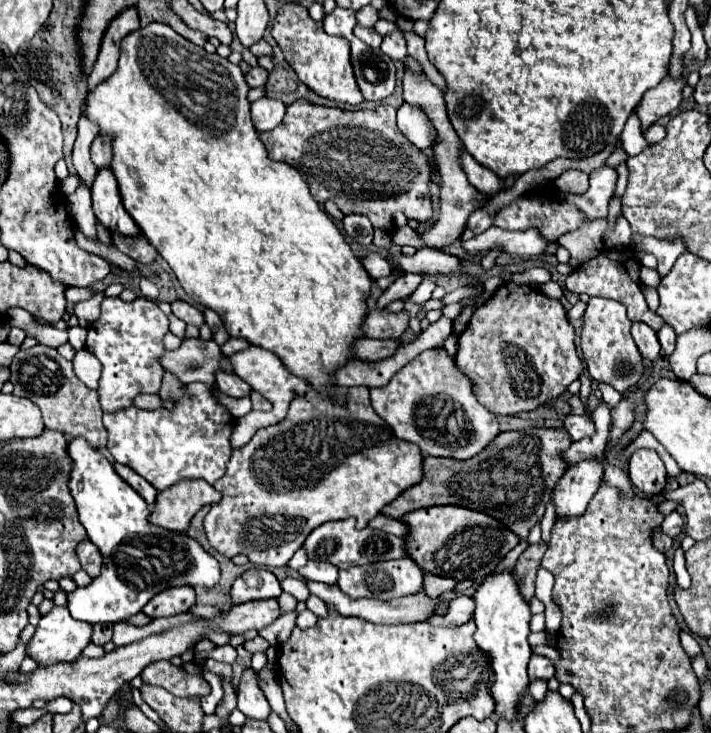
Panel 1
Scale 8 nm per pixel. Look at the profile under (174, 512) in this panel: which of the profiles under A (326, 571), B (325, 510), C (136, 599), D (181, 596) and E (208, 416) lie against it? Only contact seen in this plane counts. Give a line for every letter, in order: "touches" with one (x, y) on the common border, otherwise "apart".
A: apart
B: touches (219, 492)
C: touches (163, 526)
D: apart
E: touches (187, 478)

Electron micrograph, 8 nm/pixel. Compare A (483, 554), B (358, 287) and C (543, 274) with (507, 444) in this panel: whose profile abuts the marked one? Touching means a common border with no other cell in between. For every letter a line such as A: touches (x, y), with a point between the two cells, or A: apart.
A: touches (468, 508)
B: apart
C: apart

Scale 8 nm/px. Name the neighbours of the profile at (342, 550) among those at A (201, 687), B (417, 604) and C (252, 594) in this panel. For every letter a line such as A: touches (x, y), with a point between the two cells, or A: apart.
A: apart
B: apart
C: apart

